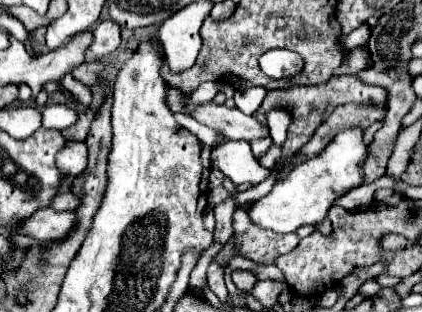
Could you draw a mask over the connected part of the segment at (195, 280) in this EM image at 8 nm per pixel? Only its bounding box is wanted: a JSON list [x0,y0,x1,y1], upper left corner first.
[189,242,224,289]

